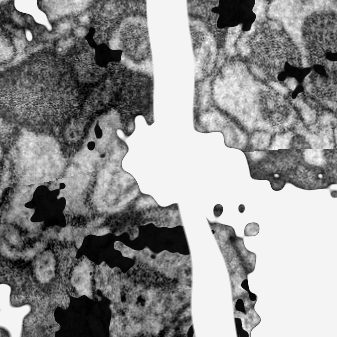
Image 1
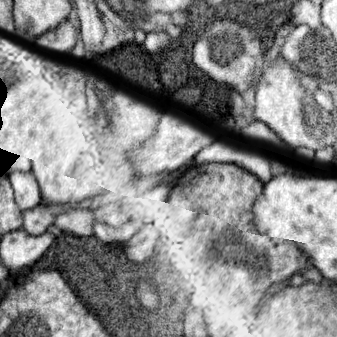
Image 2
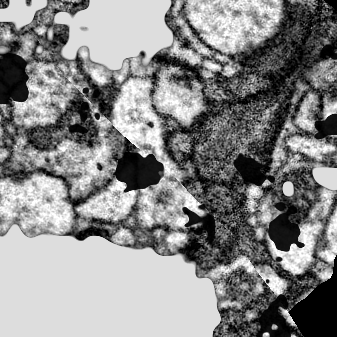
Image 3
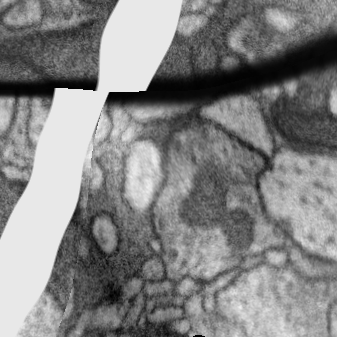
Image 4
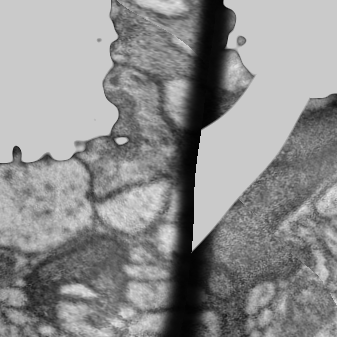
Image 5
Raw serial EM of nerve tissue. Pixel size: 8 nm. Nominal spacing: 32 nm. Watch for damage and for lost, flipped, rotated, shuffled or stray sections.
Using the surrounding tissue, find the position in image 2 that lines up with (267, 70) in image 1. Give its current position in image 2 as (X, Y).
(313, 81)

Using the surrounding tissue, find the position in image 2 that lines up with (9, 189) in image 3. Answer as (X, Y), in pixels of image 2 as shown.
(324, 256)

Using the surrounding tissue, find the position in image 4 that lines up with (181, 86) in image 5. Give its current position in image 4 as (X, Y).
(138, 197)

